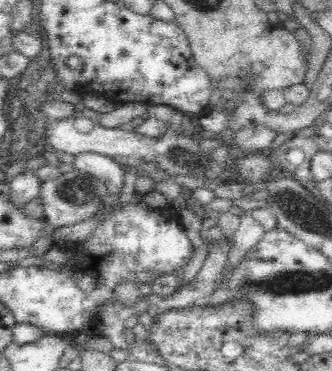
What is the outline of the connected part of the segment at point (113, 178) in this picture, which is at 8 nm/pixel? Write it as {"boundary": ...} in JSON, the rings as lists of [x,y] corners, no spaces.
{"boundary":[[[93,151],[78,153],[73,159],[73,167],[81,172],[94,175],[104,183],[109,192],[121,193],[124,171],[116,159]]]}

